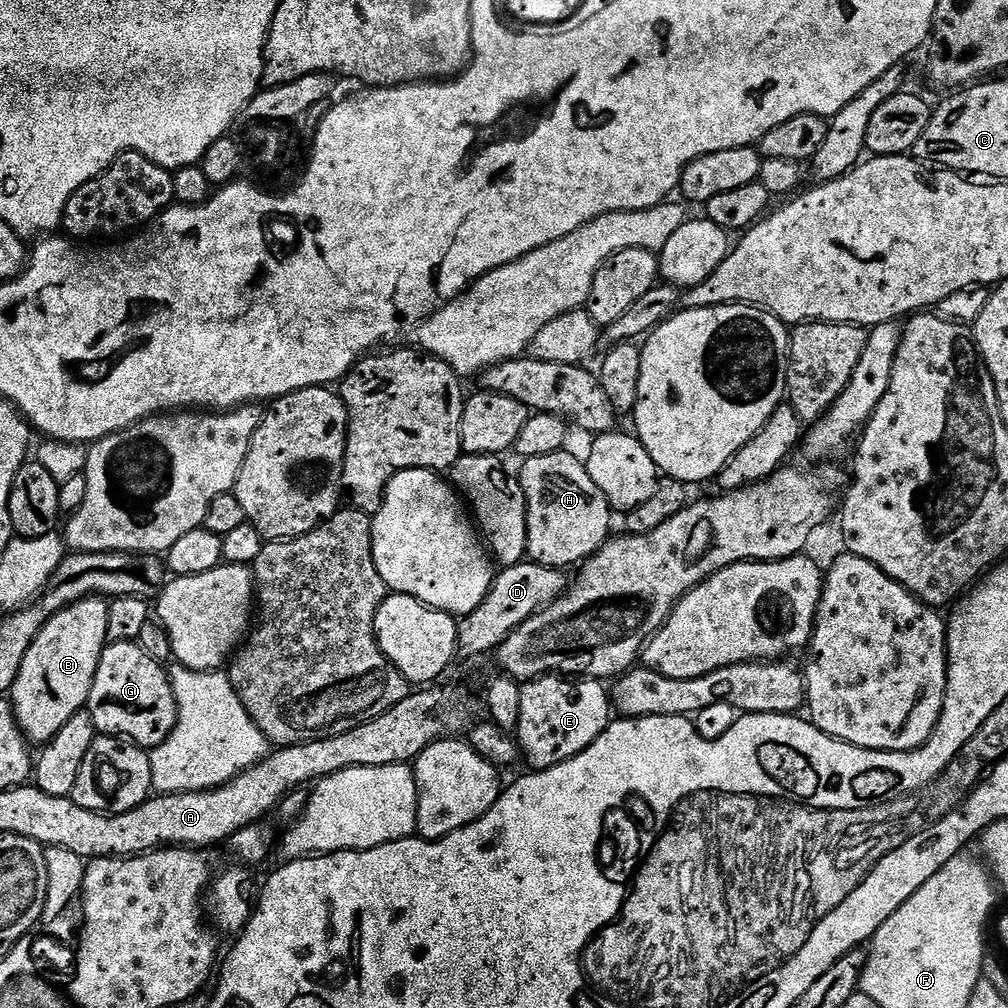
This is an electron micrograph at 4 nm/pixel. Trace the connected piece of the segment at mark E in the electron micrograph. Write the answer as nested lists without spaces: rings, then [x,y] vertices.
[[[560,674],[537,676],[522,687],[522,714],[518,718],[514,735],[522,751],[523,759],[528,760],[528,768],[544,772],[548,768],[558,766],[586,750],[602,735],[614,716],[614,708],[610,703],[610,692],[603,688],[596,678],[565,678]]]

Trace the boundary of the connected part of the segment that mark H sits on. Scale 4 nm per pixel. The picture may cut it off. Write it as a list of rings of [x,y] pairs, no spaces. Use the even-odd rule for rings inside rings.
[[[565,450],[554,454],[542,454],[538,458],[530,458],[518,468],[520,485],[526,498],[526,514],[528,515],[528,555],[527,559],[534,564],[547,568],[571,569],[579,566],[593,556],[603,544],[610,539],[608,531],[612,528],[614,513],[606,502],[606,494],[594,486],[594,478],[590,478],[588,465],[583,459],[571,456]]]

